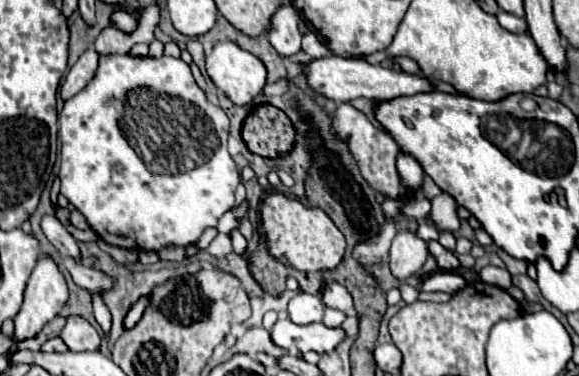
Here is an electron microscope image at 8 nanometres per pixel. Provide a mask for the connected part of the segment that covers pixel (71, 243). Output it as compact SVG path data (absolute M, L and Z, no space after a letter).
M54 214L44 216L40 226L42 226L42 232L46 234L46 238L58 248L58 252L62 256L74 256L74 258L80 256L80 250L78 250L74 236L60 224L60 220Z

